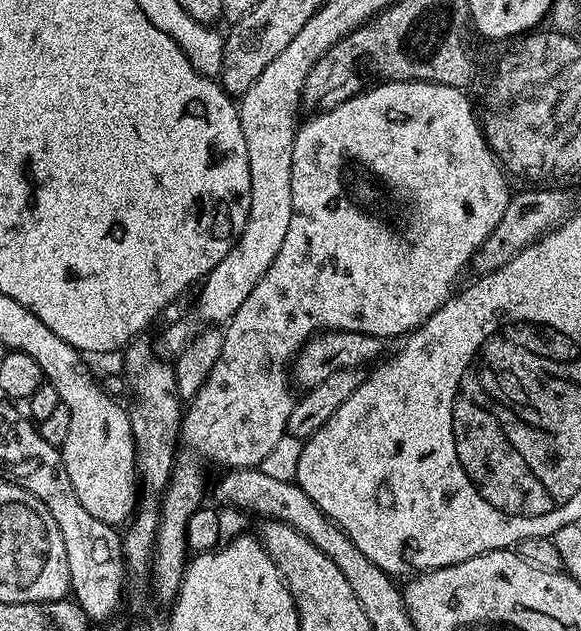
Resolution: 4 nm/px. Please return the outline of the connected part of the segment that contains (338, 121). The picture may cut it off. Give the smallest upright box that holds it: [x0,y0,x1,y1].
[180,81,512,469]

